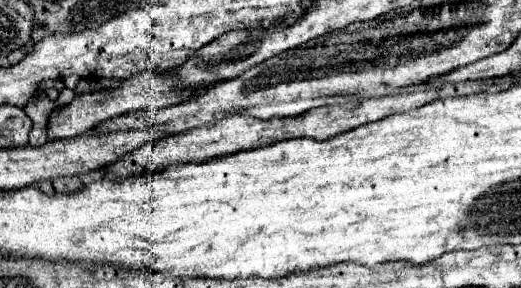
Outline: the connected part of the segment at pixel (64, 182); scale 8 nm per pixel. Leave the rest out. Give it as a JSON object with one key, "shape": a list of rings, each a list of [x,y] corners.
{"shape":[[[70,176],[70,178],[54,178],[52,184],[54,184],[56,190],[62,190],[62,192],[74,192],[74,190],[82,188],[82,180],[80,180],[78,176]]]}

